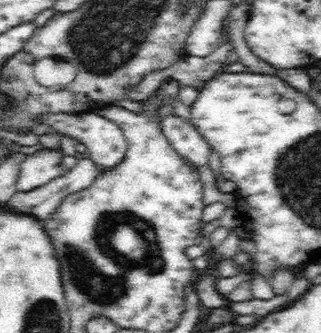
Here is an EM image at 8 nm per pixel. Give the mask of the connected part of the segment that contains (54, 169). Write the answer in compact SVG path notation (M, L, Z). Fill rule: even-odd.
M43 148L25 156L19 167L16 191L30 191L42 187L45 183L64 174L65 168L60 166L60 161L64 156L60 148L51 150Z

